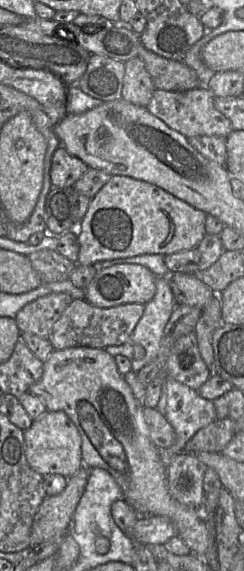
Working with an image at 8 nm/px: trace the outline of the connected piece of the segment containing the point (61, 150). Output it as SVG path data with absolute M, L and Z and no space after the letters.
M59 147L52 158L50 179L59 188L75 184L89 167L78 157L71 155L64 147Z

